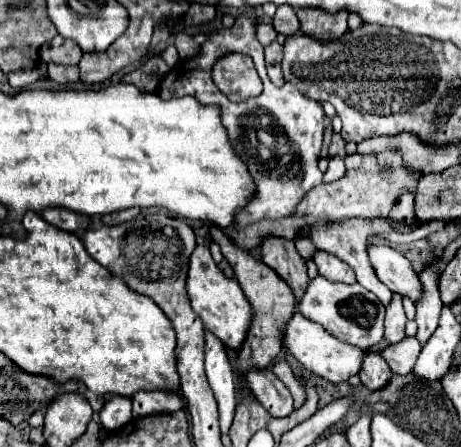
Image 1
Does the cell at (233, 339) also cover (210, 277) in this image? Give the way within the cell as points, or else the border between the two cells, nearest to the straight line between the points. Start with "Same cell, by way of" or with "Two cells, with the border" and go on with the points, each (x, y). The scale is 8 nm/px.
Same cell, by way of (234, 338), (230, 317), (223, 286)

